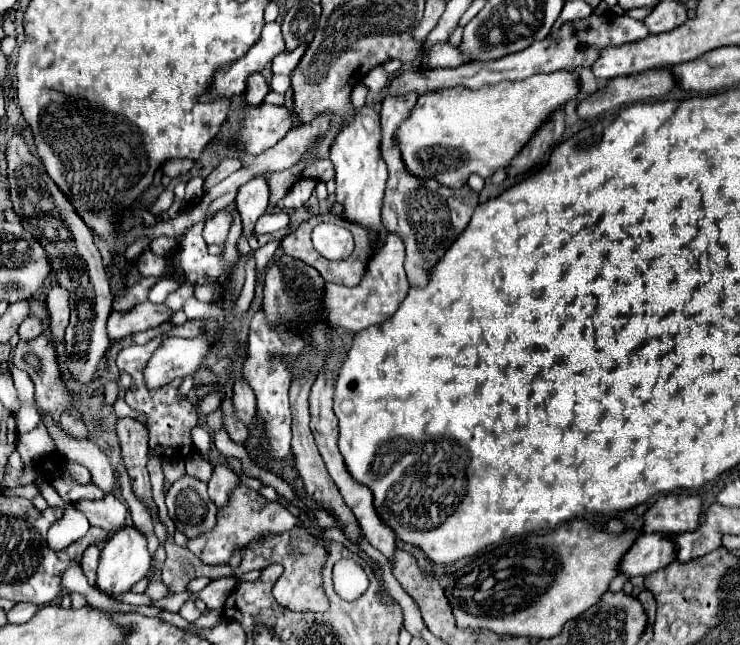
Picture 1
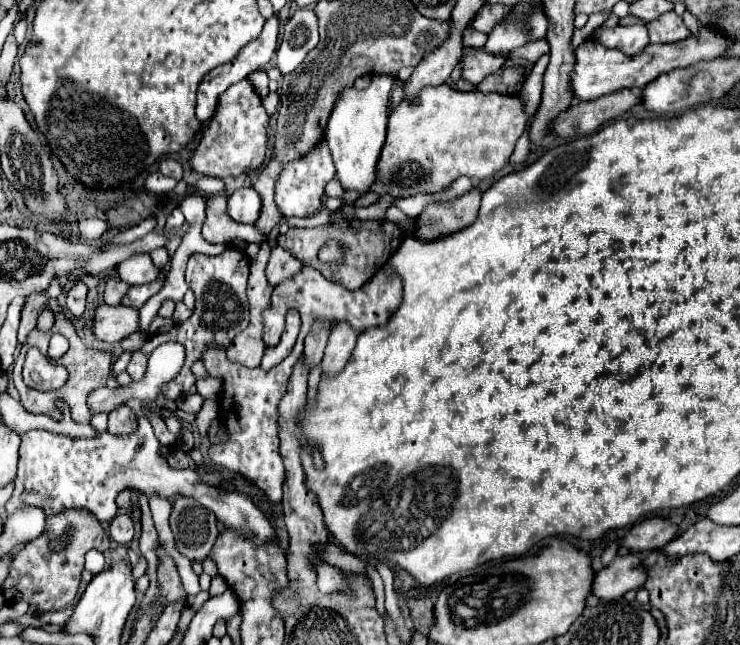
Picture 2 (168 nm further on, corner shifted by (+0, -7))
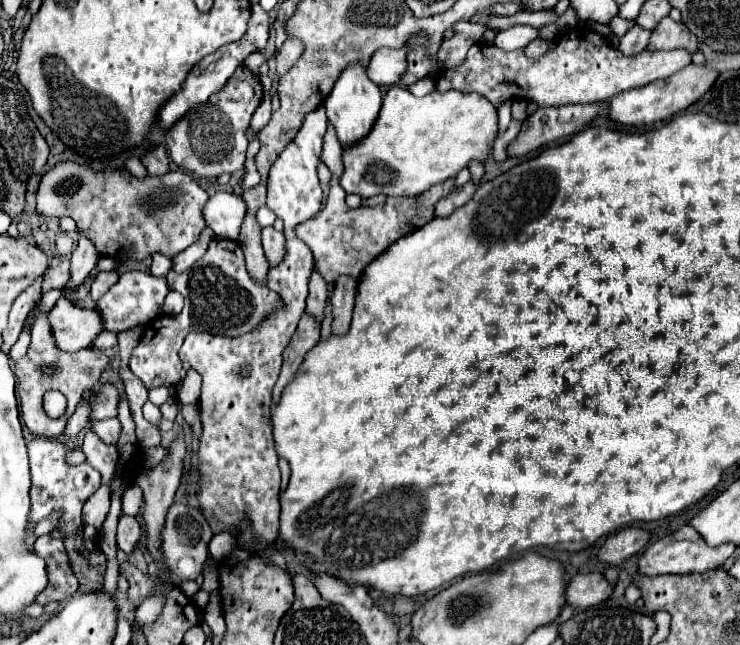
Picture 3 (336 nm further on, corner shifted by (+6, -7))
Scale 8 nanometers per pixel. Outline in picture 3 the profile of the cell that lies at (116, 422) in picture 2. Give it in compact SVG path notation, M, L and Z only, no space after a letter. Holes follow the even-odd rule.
M105 385L97 393L97 399L93 401L93 415L91 415L91 419L117 417L117 405L119 405L119 393L117 393L117 389L113 385Z

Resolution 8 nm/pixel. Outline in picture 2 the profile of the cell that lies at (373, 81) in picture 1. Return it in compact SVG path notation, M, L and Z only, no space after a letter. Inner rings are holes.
M375 75L373 83L359 91L359 89L345 89L335 103L335 109L329 117L325 137L329 139L329 149L333 153L337 179L341 181L343 189L367 193L371 181L375 181L375 165L385 143L385 129L387 129L387 109L389 109L389 93L393 87L393 77Z

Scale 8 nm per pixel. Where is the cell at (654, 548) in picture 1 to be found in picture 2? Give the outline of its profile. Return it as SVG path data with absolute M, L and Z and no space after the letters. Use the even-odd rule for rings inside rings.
M627 553L623 557L615 557L611 565L595 573L591 595L599 597L601 601L615 601L621 599L627 591L639 589L645 579L647 575L641 559L633 553Z

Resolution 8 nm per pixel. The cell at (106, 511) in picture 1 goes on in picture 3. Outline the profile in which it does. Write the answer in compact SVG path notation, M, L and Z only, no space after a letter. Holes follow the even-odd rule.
M129 515L119 517L119 525L117 525L119 549L123 549L125 553L131 553L133 547L137 545L137 541L141 539L141 535L143 535L143 531L141 531L141 525L137 523L135 517L129 517Z

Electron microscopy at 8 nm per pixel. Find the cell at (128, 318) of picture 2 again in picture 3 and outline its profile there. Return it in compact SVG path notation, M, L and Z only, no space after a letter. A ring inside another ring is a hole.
M61 297L55 303L49 313L49 323L53 327L57 347L63 351L79 351L91 347L103 331L101 313L97 313L95 307L77 307L67 297Z

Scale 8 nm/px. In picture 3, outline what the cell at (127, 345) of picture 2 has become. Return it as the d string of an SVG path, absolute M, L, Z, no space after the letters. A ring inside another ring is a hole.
M103 331L103 333L95 339L95 343L93 343L91 347L109 349L109 347L113 347L113 345L117 345L117 333L113 333L113 331Z

